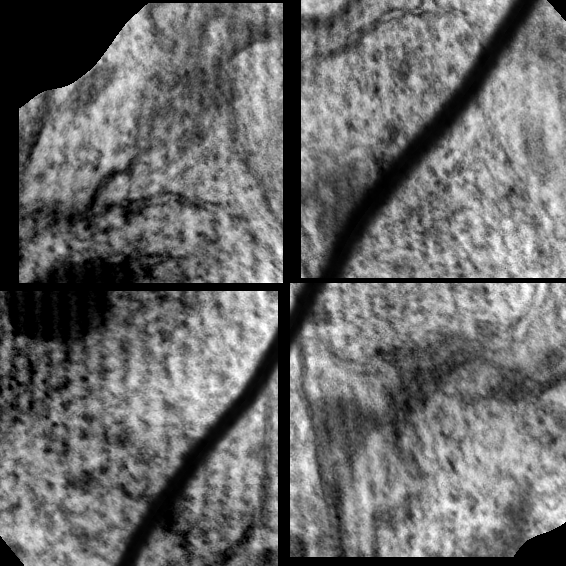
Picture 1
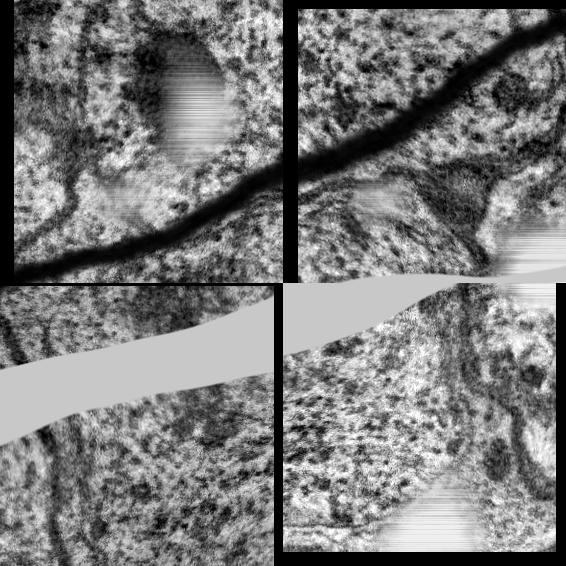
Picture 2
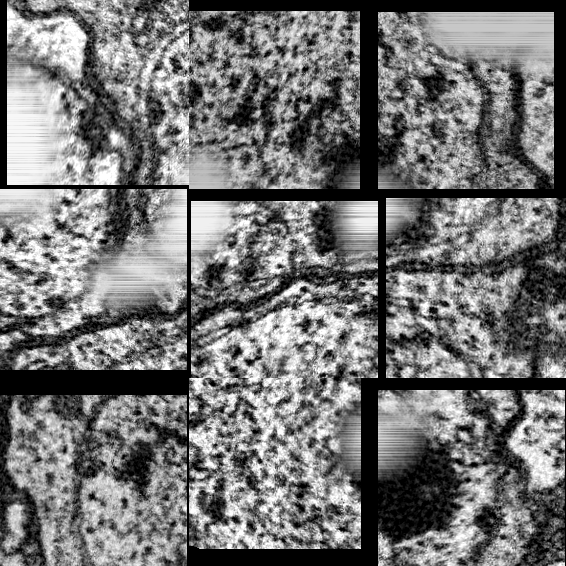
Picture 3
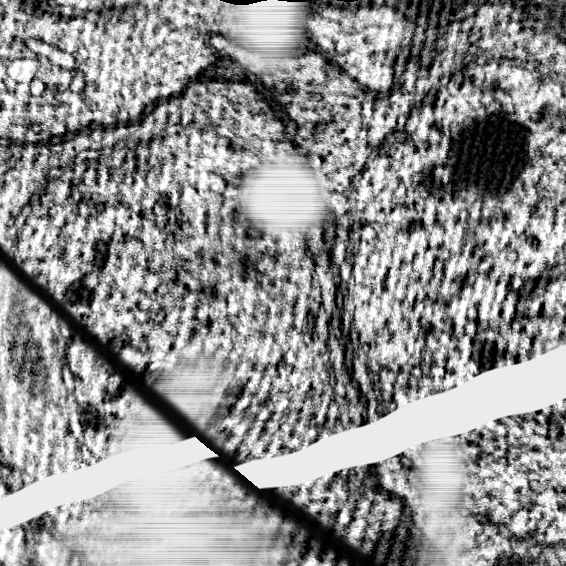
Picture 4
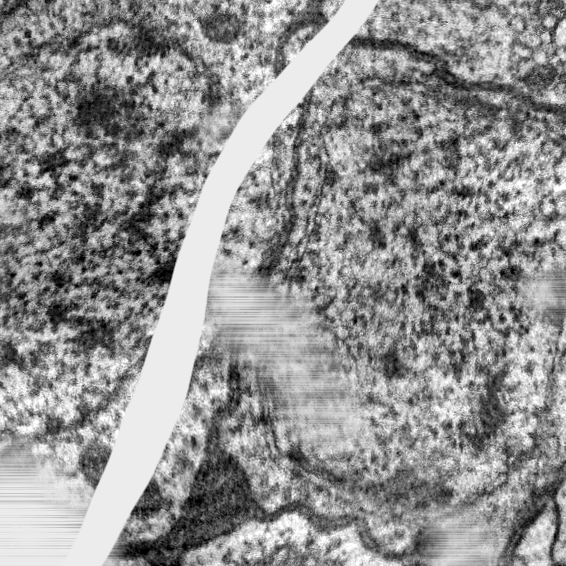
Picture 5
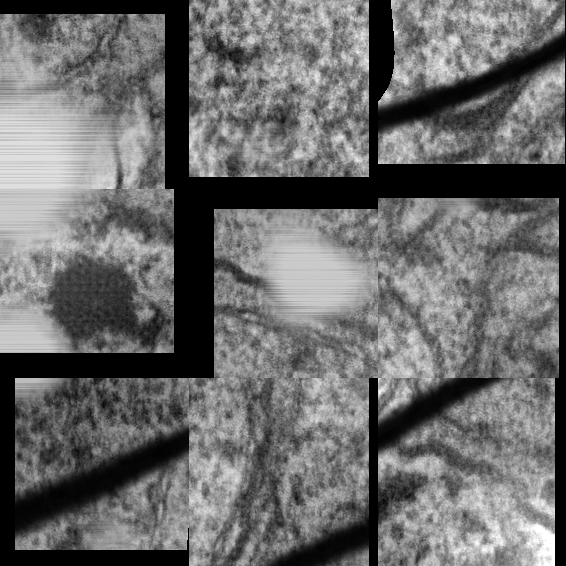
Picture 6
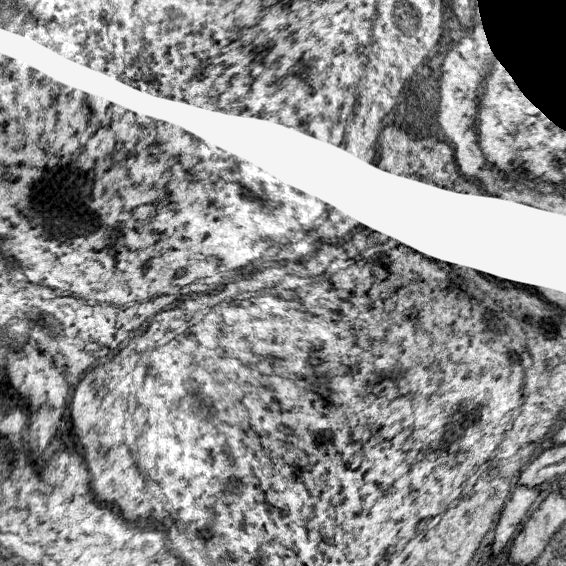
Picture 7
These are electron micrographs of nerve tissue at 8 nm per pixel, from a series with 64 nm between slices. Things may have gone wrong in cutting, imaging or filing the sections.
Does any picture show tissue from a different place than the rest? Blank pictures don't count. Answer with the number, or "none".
none

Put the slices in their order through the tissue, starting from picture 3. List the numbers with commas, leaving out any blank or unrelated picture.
3, 1, 2, 4, 6, 7, 5

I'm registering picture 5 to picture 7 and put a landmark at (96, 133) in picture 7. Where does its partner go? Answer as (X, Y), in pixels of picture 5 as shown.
(68, 167)

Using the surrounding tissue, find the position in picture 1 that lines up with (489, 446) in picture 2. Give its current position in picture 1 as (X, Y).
(535, 358)

